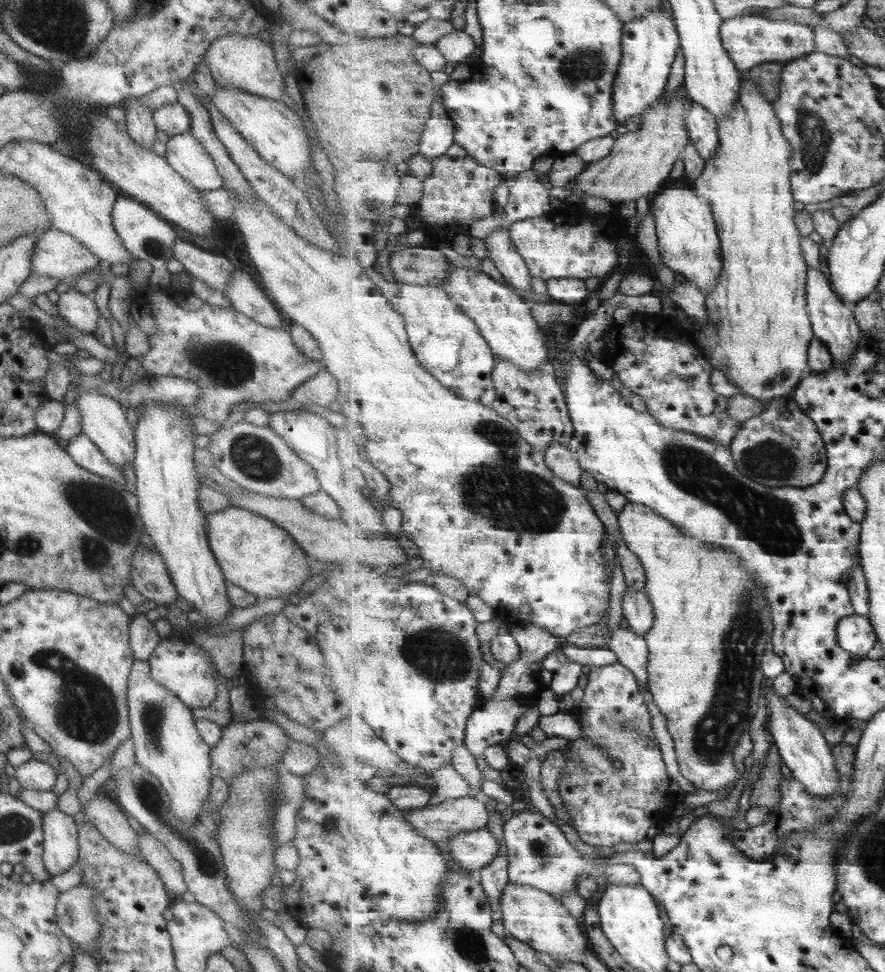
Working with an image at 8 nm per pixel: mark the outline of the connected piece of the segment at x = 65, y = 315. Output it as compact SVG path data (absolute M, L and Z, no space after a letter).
M72 284L70 287L65 293L59 294L58 301L55 303L56 311L66 324L81 331L84 336L93 335L97 328L97 320L99 320L97 307L93 299L75 291Z

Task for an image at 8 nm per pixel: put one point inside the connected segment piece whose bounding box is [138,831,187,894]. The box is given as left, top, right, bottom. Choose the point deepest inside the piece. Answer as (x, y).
(155, 854)

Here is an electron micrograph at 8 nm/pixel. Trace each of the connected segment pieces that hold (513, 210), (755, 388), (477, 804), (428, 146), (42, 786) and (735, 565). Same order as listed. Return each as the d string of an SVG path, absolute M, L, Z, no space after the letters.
M522 172L510 182L508 203L504 216L494 219L477 219L470 225L469 235L487 238L496 228L509 227L514 222L537 218L552 212L549 189L539 182L538 173Z
M740 72L740 80L742 81L742 88L739 95L739 102L733 108L731 116L725 118L718 118L718 133L720 138L720 147L717 154L705 162L704 169L700 177L694 181L693 188L697 189L698 195L707 201L714 211L714 217L718 224L719 236L722 240L722 254L723 254L723 272L716 287L707 292L707 308L709 311L710 322L706 326L701 327L701 331L694 334L695 344L699 349L702 349L704 355L710 360L710 363L715 369L724 371L724 374L735 383L743 395L749 395L753 398L762 400L766 405L771 401L779 398L786 398L792 396L798 384L802 382L802 378L807 375L810 368L810 344L816 337L814 333L813 323L810 319L810 312L808 309L808 272L807 262L803 256L802 232L799 230L796 223L796 213L794 192L792 191L792 158L794 155L793 145L790 140L787 140L783 132L782 120L779 119L776 112L775 104L767 100L763 94L760 86L754 83L747 75L747 72Z
M463 797L458 799L449 799L445 802L431 804L423 809L413 809L407 811L407 820L414 826L414 829L423 834L437 844L445 858L449 861L451 871L457 873L469 873L463 869L452 857L450 850L450 838L453 835L481 830L488 826L490 811L487 810L487 804L482 797Z
M435 103L432 108L432 116L426 122L426 129L422 136L420 153L433 160L445 155L451 145L454 145L456 124L449 117L442 103Z
M35 758L14 768L13 777L23 789L51 791L57 772L47 763Z
M628 501L622 514L617 516L622 537L643 563L648 578L646 592L656 616L653 628L645 636L650 650L648 688L666 717L678 768L699 790L725 791L734 786L740 776L734 750L757 714L761 682L766 679L762 660L774 631L770 604L767 597L759 594L759 580L754 574L749 576L752 572L734 552L683 533L679 526L643 503Z

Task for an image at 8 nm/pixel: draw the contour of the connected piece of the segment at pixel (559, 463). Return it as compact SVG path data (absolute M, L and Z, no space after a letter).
M555 442L545 452L547 465L550 470L575 487L581 487L583 478L583 469L579 465L578 458L575 456L567 444Z

